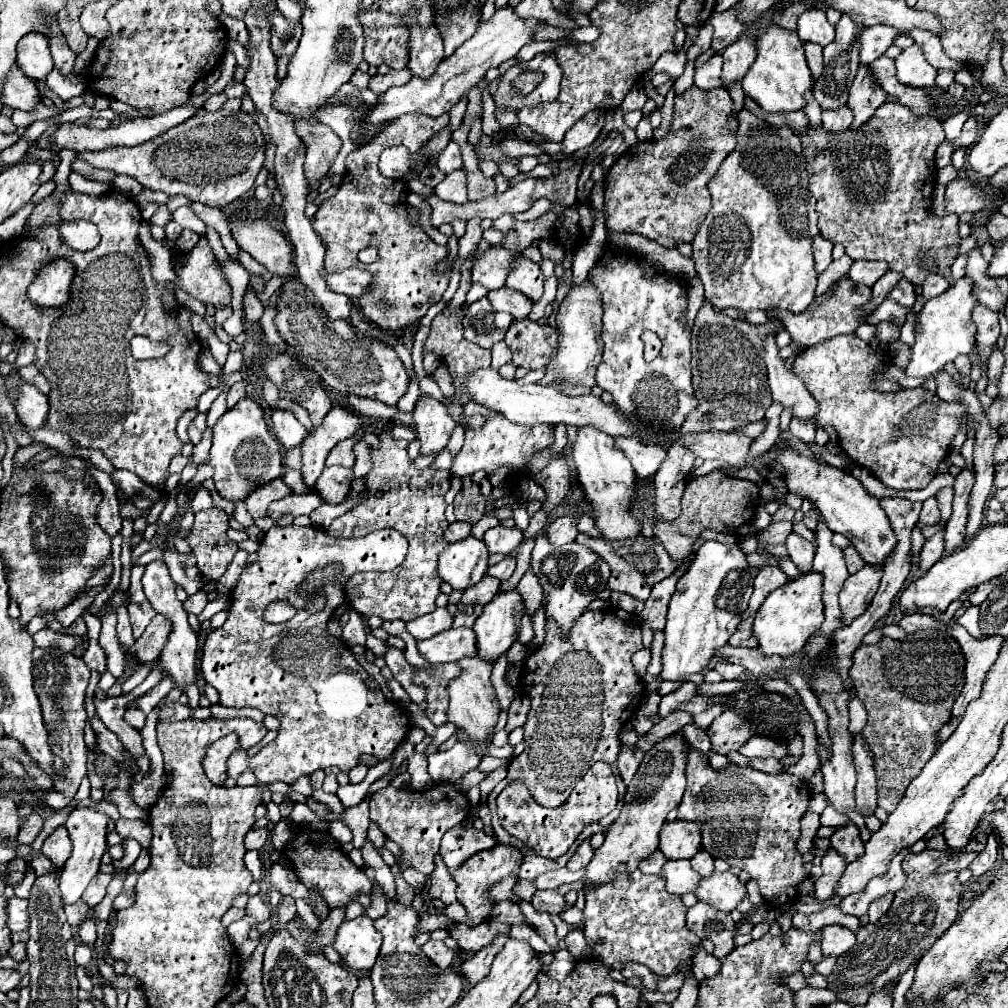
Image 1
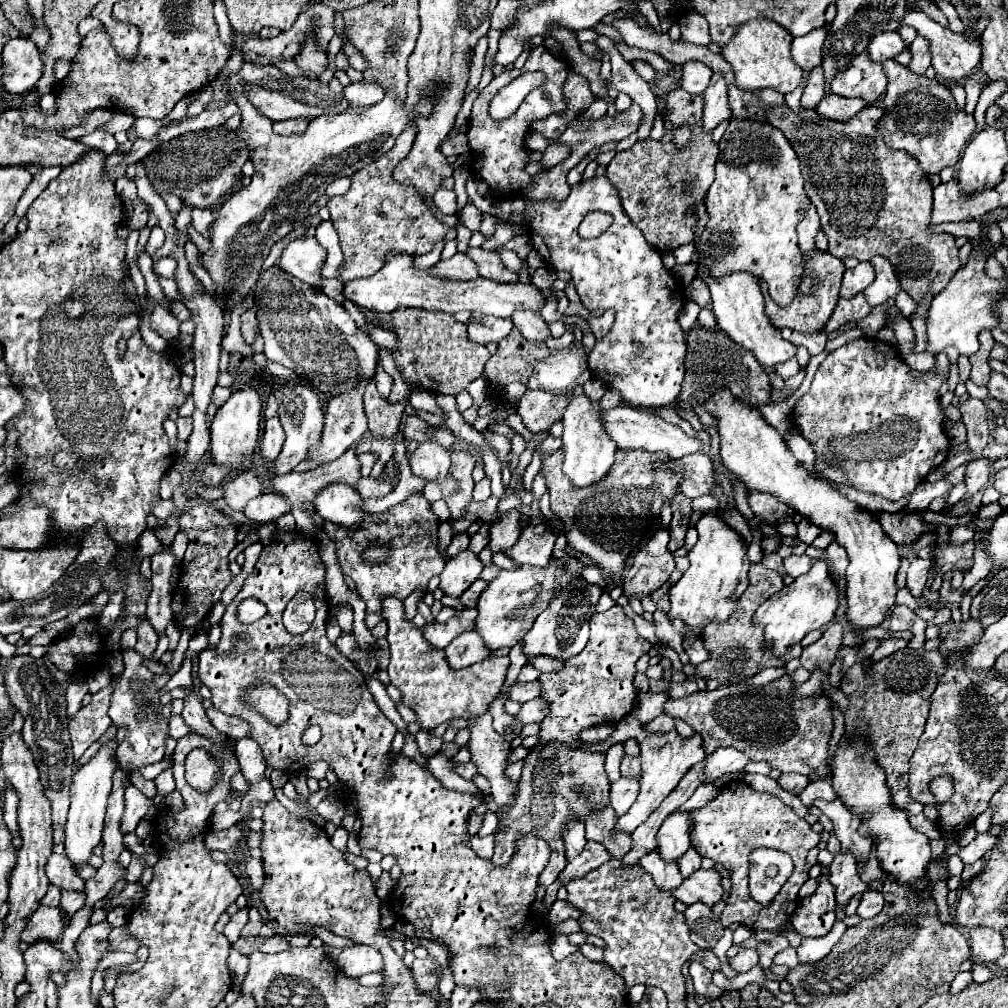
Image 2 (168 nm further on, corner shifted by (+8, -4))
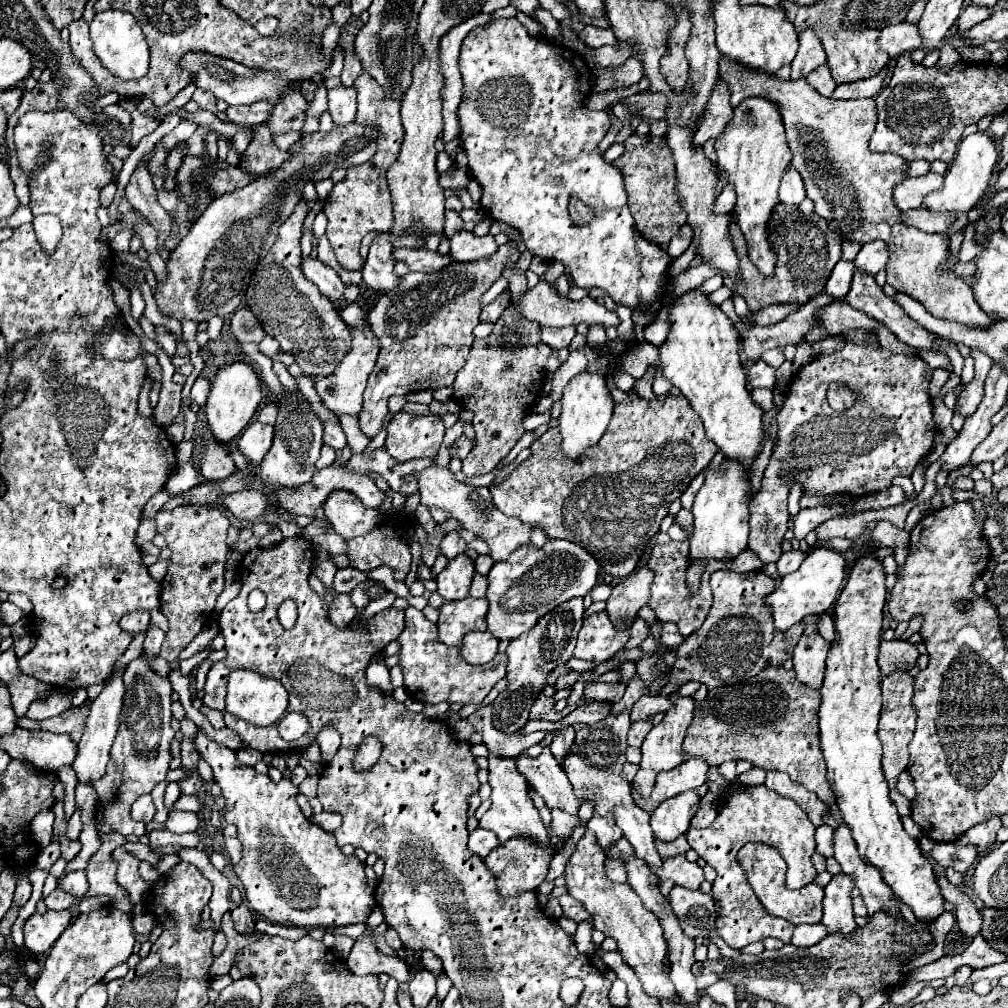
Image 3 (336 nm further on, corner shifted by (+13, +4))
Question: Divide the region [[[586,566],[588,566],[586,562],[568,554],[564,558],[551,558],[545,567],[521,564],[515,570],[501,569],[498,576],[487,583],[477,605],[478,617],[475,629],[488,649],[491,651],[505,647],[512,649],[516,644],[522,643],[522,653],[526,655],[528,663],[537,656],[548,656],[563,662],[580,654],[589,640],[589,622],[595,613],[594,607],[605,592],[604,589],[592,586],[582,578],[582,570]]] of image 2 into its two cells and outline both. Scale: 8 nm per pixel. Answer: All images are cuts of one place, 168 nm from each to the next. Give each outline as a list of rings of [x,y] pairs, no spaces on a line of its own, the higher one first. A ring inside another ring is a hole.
[[[568,554],[564,558],[551,558],[545,567],[534,567],[530,564],[521,564],[515,570],[501,569],[492,582],[478,599],[478,617],[476,632],[483,638],[489,650],[510,648],[523,641],[528,631],[534,625],[538,616],[549,608],[553,599],[565,591],[574,580],[583,579],[582,570],[588,564],[580,558]]]
[[[584,579],[574,580],[574,583],[570,584],[565,591],[561,591],[523,636],[522,653],[526,655],[527,662],[531,663],[531,660],[537,656],[548,656],[563,662],[580,654],[589,640],[590,618],[595,613],[594,607],[603,592],[605,592],[604,589],[592,586]]]

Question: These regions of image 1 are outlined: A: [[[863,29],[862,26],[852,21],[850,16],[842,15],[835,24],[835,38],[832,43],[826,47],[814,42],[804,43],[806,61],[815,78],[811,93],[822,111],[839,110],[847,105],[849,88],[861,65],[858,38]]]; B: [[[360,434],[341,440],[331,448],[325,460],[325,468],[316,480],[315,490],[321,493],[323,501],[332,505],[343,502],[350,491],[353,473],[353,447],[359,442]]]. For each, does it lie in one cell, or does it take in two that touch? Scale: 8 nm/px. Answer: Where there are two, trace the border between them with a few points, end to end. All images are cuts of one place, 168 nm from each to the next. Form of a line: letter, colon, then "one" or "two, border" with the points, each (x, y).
A: two, border (824, 47), (822, 51), (822, 70), (820, 75), (815, 78)
B: two, border (325, 466), (338, 464), (352, 468)

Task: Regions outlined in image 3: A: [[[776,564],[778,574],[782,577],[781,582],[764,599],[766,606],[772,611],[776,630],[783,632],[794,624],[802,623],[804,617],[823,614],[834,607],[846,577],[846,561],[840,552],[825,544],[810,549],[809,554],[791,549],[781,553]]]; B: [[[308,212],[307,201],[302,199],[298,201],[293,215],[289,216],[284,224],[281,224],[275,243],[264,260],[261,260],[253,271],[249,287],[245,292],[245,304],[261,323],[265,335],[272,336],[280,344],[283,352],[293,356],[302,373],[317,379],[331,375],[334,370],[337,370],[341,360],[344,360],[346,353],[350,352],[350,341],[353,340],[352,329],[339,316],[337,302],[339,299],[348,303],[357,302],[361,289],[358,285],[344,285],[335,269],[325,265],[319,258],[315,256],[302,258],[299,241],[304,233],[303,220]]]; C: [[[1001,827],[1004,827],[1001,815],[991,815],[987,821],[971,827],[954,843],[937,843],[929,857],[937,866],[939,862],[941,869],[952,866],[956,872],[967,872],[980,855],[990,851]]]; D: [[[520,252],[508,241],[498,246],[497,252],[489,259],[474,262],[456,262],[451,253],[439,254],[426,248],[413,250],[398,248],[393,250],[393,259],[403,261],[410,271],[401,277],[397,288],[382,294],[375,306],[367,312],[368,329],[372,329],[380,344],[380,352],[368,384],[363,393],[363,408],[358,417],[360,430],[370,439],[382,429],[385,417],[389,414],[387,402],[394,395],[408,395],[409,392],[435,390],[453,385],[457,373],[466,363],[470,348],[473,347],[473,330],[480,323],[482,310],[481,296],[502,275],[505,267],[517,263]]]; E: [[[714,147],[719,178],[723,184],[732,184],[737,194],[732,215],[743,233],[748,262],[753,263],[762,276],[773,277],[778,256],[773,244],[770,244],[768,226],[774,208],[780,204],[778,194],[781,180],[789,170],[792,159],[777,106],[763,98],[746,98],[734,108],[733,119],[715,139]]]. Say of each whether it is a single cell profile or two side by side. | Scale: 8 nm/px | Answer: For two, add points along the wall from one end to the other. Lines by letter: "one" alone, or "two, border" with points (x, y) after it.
A: two, border (808, 554), (797, 569), (782, 577)
B: two, border (302, 258), (299, 269), (304, 277), (322, 294), (336, 302)
C: two, border (954, 844), (971, 844), (979, 855)
D: two, border (453, 260), (449, 265), (437, 271), (434, 270), (429, 273), (416, 270), (410, 271)
E: one

